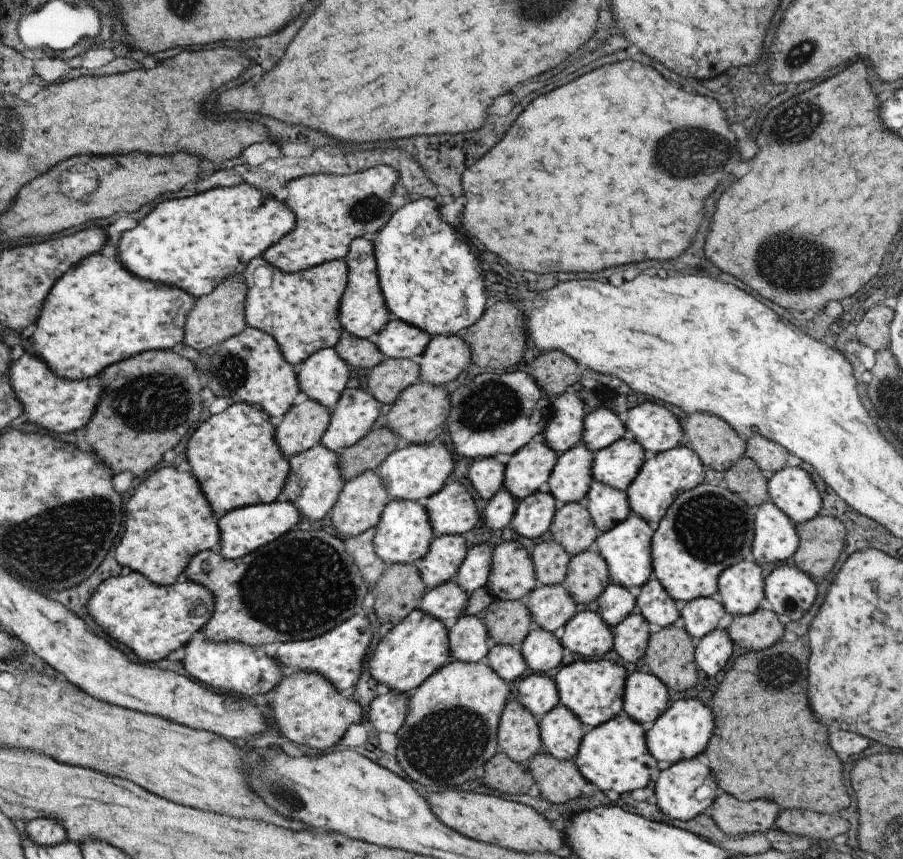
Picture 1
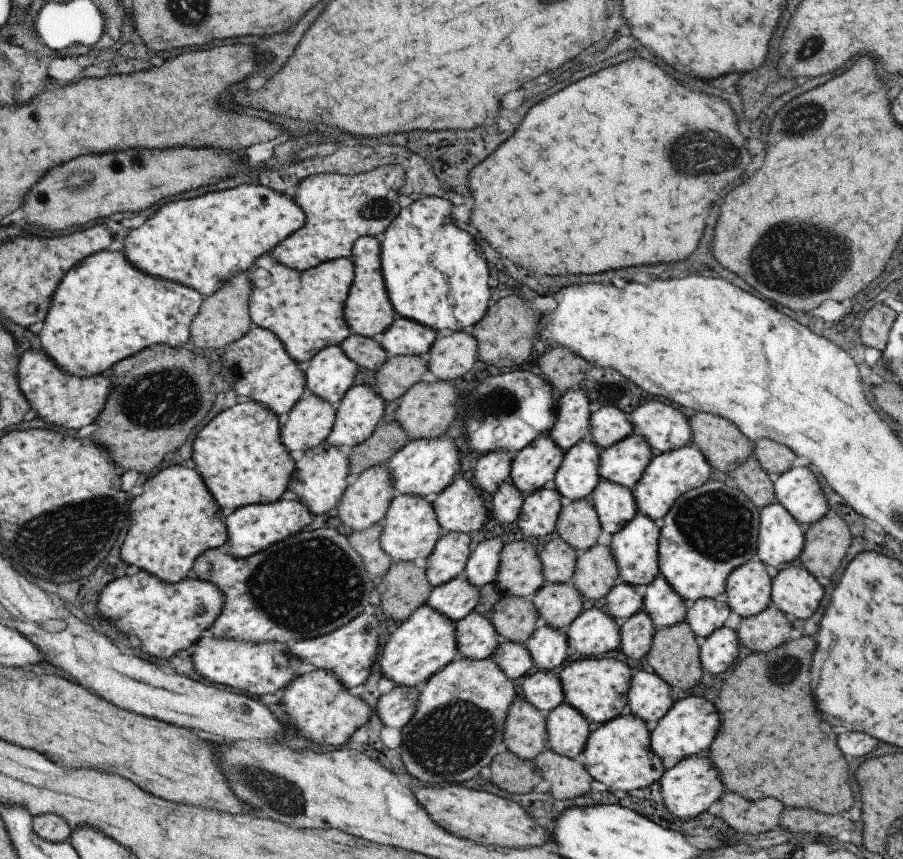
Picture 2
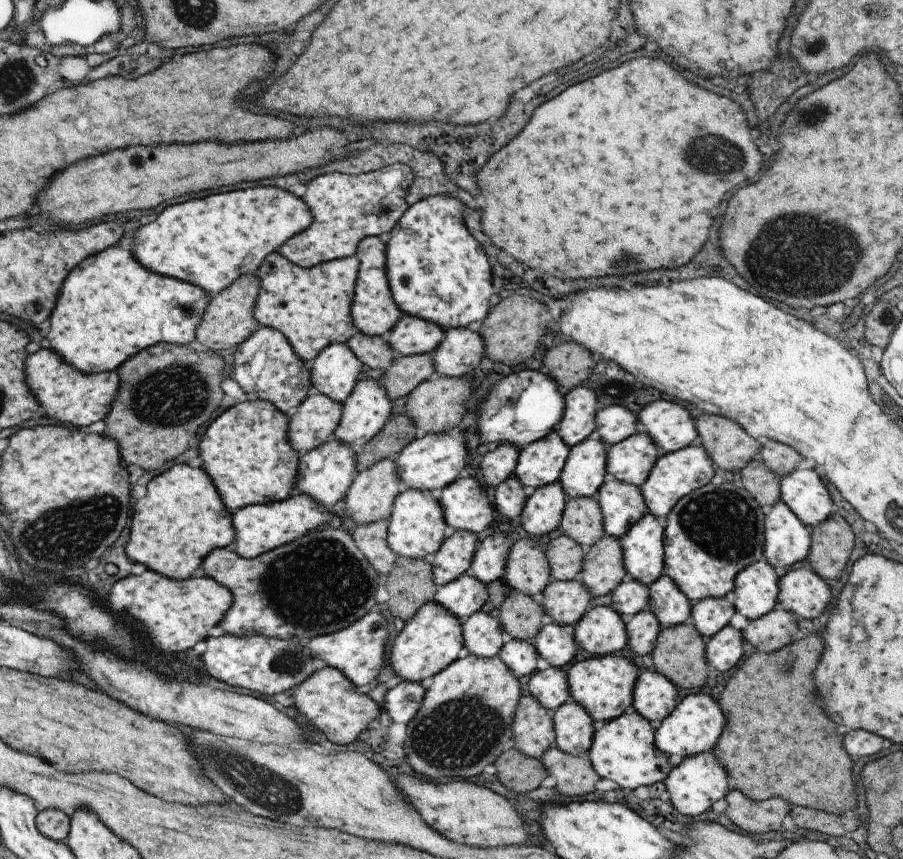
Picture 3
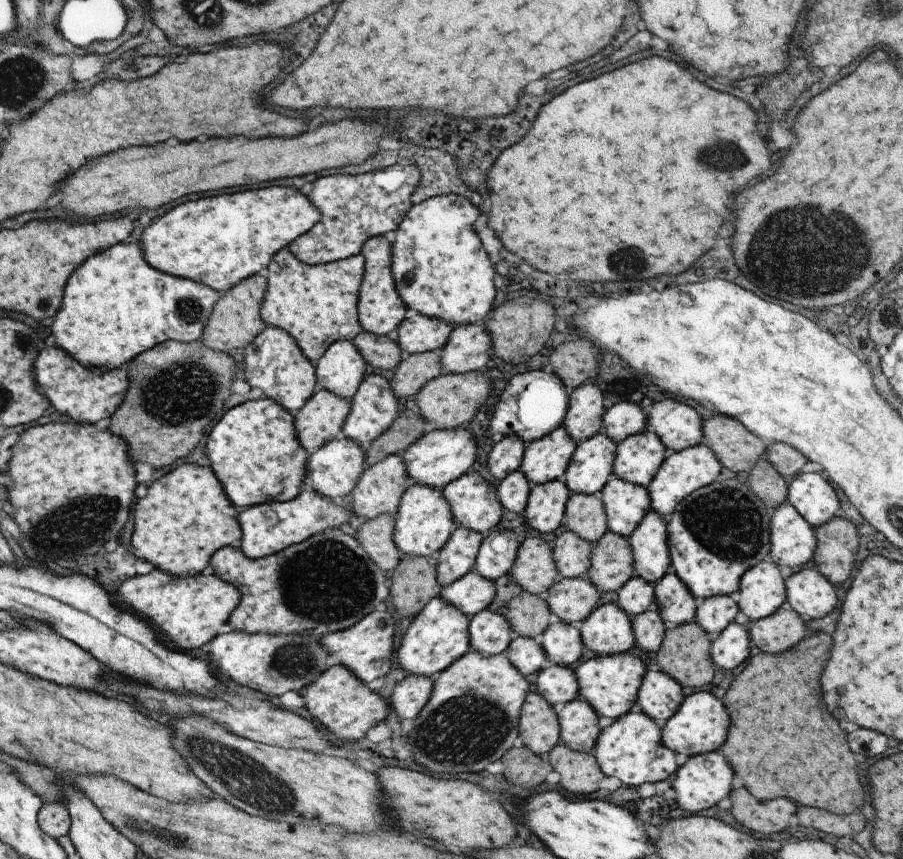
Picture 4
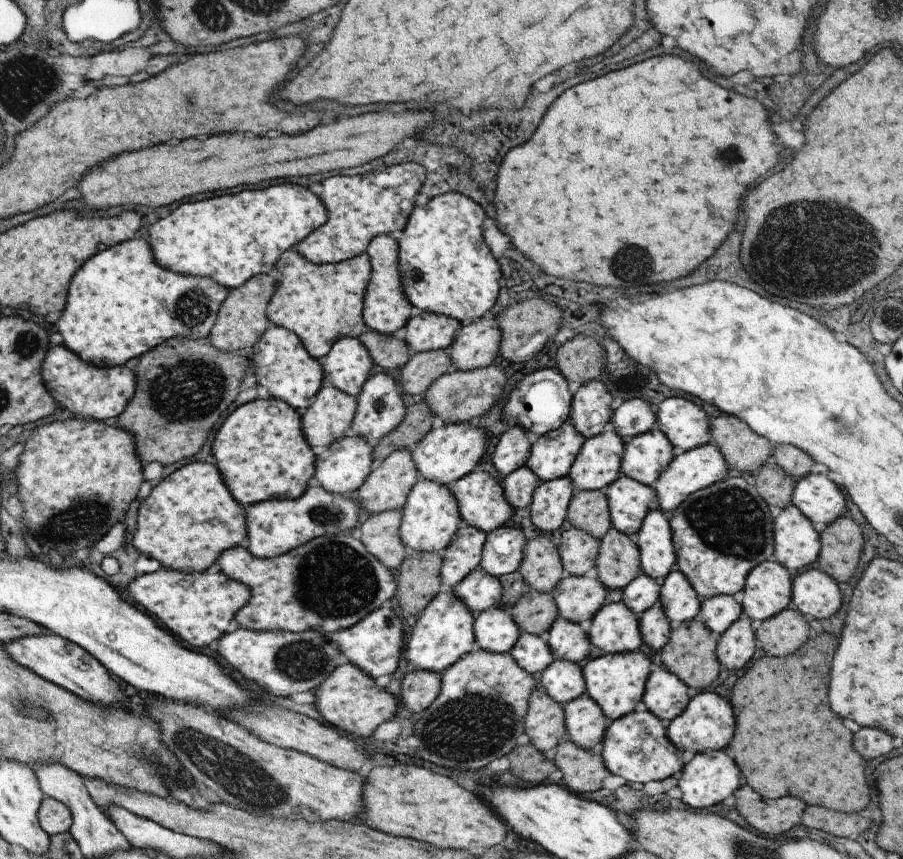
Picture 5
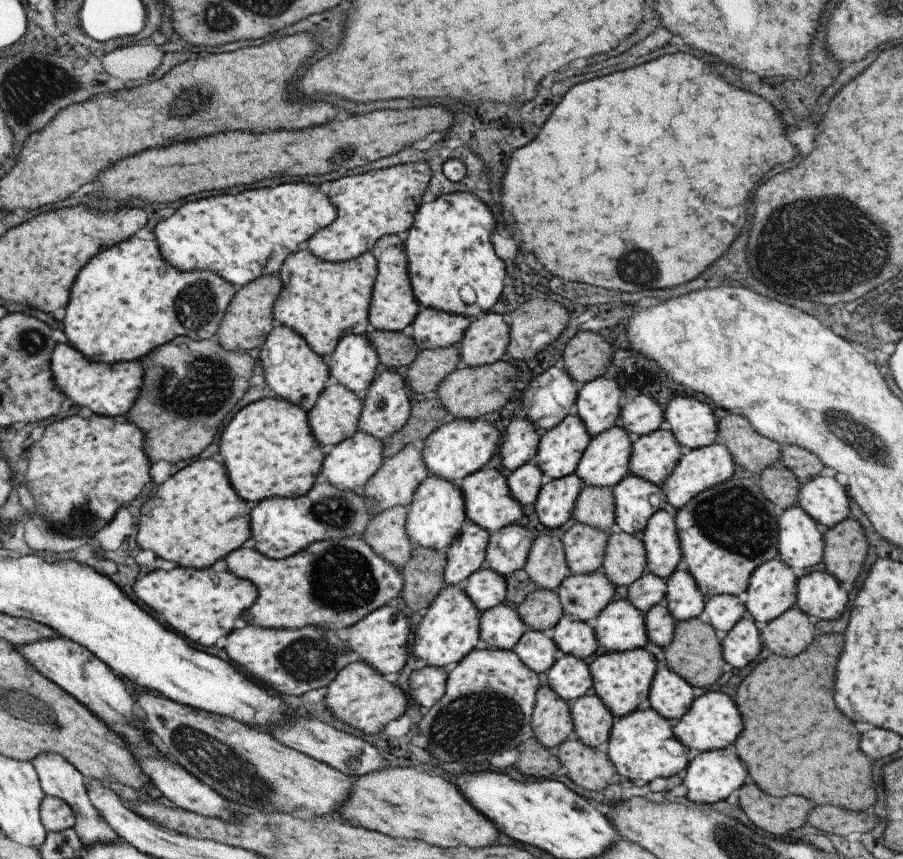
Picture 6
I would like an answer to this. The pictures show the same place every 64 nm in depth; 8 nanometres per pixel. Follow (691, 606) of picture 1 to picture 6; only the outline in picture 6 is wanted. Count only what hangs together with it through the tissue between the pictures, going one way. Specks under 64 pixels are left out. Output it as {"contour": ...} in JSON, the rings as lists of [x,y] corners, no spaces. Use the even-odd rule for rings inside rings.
{"contour":[[[721,594],[704,601],[702,619],[713,631],[728,632],[743,616],[746,609],[736,596]]]}

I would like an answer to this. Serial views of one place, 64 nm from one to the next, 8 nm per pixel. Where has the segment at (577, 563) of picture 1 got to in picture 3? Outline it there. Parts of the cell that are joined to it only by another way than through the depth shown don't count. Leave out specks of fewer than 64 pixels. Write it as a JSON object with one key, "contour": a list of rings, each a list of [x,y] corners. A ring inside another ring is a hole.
{"contour":[[[608,535],[586,548],[578,580],[592,596],[609,594],[626,579],[623,548],[617,538]]]}

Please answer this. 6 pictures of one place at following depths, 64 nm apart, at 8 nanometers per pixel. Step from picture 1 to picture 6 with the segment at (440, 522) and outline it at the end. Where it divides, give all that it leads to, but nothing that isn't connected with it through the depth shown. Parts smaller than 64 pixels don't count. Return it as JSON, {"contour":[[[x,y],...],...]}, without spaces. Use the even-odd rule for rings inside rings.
{"contour":[[[497,469],[476,470],[463,478],[457,486],[463,496],[466,519],[484,528],[489,534],[504,526],[513,525],[513,522],[523,516],[523,506],[511,496],[507,488],[507,478]]]}

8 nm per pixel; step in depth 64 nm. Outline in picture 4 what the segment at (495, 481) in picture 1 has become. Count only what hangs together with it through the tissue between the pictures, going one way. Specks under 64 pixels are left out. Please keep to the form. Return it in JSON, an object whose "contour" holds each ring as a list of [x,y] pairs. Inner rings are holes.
{"contour":[[[514,435],[497,438],[496,443],[486,456],[489,474],[499,481],[511,472],[517,471],[525,445]]]}

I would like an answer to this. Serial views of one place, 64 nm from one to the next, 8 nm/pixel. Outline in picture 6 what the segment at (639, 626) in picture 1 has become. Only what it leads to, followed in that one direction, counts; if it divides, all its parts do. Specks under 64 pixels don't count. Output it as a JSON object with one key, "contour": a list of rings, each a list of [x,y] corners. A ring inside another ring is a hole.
{"contour":[[[663,602],[654,604],[644,616],[648,643],[661,648],[666,647],[673,640],[676,621],[667,612],[665,604]]]}

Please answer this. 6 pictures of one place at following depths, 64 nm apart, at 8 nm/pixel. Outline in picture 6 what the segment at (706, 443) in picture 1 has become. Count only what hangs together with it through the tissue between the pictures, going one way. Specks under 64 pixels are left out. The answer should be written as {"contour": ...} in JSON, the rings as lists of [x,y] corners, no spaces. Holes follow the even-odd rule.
{"contour":[[[729,413],[717,422],[717,442],[725,444],[734,466],[759,474],[779,461],[781,445],[759,432],[737,414]]]}

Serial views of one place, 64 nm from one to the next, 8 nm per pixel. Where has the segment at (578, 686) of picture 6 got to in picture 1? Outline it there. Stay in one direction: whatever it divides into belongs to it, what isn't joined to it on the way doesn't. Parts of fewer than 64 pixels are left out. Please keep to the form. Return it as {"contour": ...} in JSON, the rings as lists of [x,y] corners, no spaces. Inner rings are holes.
{"contour":[[[528,671],[517,682],[517,701],[533,716],[549,712],[559,702],[555,682],[547,675],[540,676]]]}

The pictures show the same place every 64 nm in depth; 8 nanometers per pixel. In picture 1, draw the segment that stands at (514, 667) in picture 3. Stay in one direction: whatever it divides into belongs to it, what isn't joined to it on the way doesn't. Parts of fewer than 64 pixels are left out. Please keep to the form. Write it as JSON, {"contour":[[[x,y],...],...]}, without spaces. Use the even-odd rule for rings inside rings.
{"contour":[[[492,644],[485,656],[487,665],[508,683],[528,673],[527,664],[517,646]]]}

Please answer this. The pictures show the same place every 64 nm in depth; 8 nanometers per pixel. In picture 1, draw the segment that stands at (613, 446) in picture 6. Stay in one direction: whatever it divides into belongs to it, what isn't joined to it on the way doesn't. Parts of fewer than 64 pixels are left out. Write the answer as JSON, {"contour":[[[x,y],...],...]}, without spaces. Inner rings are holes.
{"contour":[[[579,441],[558,455],[544,486],[544,489],[555,498],[557,505],[583,501],[589,485],[593,482],[593,453]]]}

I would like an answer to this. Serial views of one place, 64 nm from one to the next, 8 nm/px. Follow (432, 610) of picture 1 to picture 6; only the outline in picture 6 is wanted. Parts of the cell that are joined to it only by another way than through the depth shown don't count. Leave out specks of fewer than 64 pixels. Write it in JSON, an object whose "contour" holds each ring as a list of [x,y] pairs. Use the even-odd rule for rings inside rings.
{"contour":[[[485,566],[470,574],[460,586],[467,594],[467,598],[473,602],[473,606],[481,613],[504,602],[504,577]]]}

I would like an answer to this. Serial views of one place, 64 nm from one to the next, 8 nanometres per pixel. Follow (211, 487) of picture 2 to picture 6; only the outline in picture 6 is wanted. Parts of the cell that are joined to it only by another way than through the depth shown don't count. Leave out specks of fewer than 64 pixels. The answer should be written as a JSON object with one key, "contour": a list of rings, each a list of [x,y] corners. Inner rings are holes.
{"contour":[[[263,397],[241,408],[223,428],[220,437],[218,453],[223,458],[222,464],[227,470],[229,484],[235,494],[247,503],[273,497],[295,498],[309,492],[309,488],[320,479],[321,462],[327,449],[315,442],[305,410],[283,398]]]}

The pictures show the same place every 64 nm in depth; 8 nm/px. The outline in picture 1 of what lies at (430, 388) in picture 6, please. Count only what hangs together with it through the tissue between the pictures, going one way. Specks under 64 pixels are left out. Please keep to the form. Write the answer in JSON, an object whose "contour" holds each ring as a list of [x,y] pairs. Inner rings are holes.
{"contour":[[[385,357],[366,378],[366,391],[379,404],[391,404],[399,392],[419,381],[419,366],[416,359]]]}

